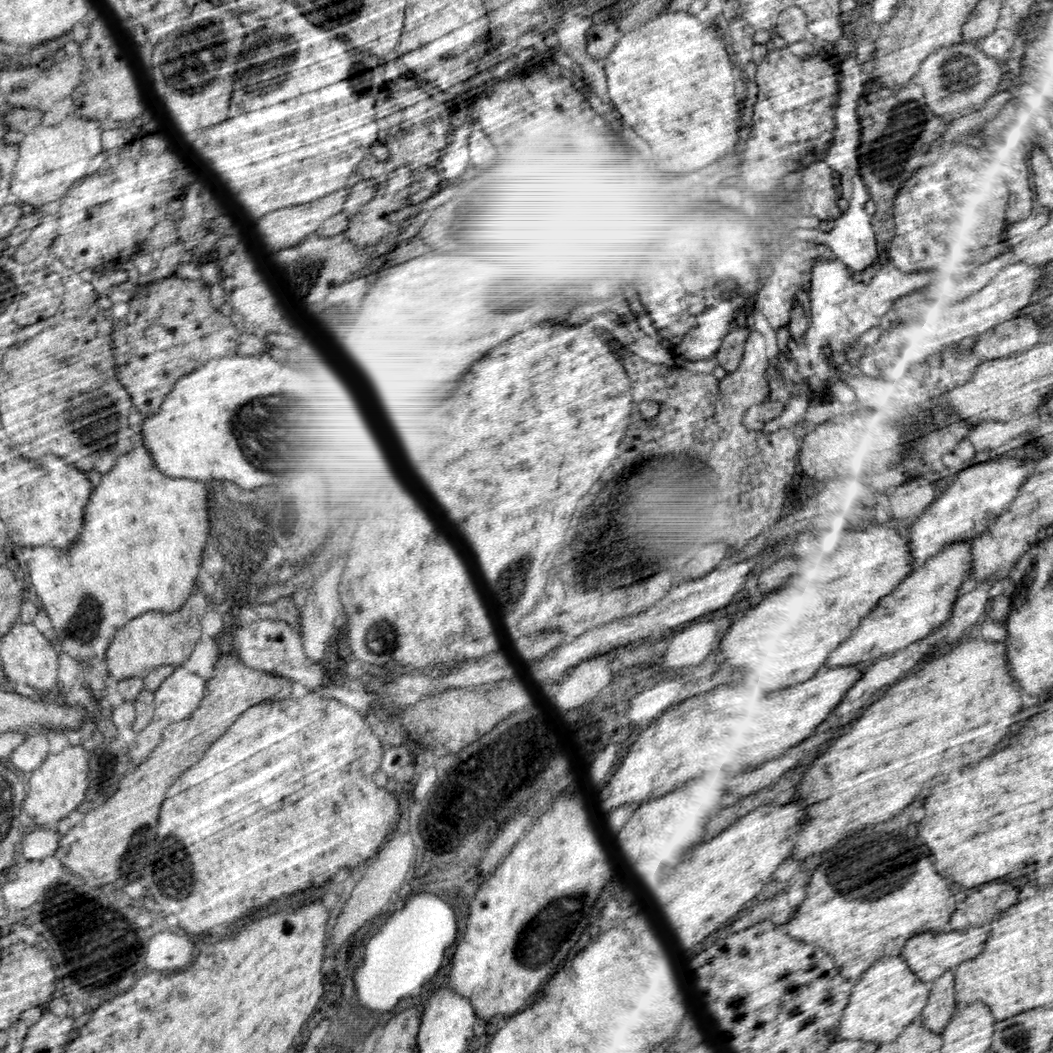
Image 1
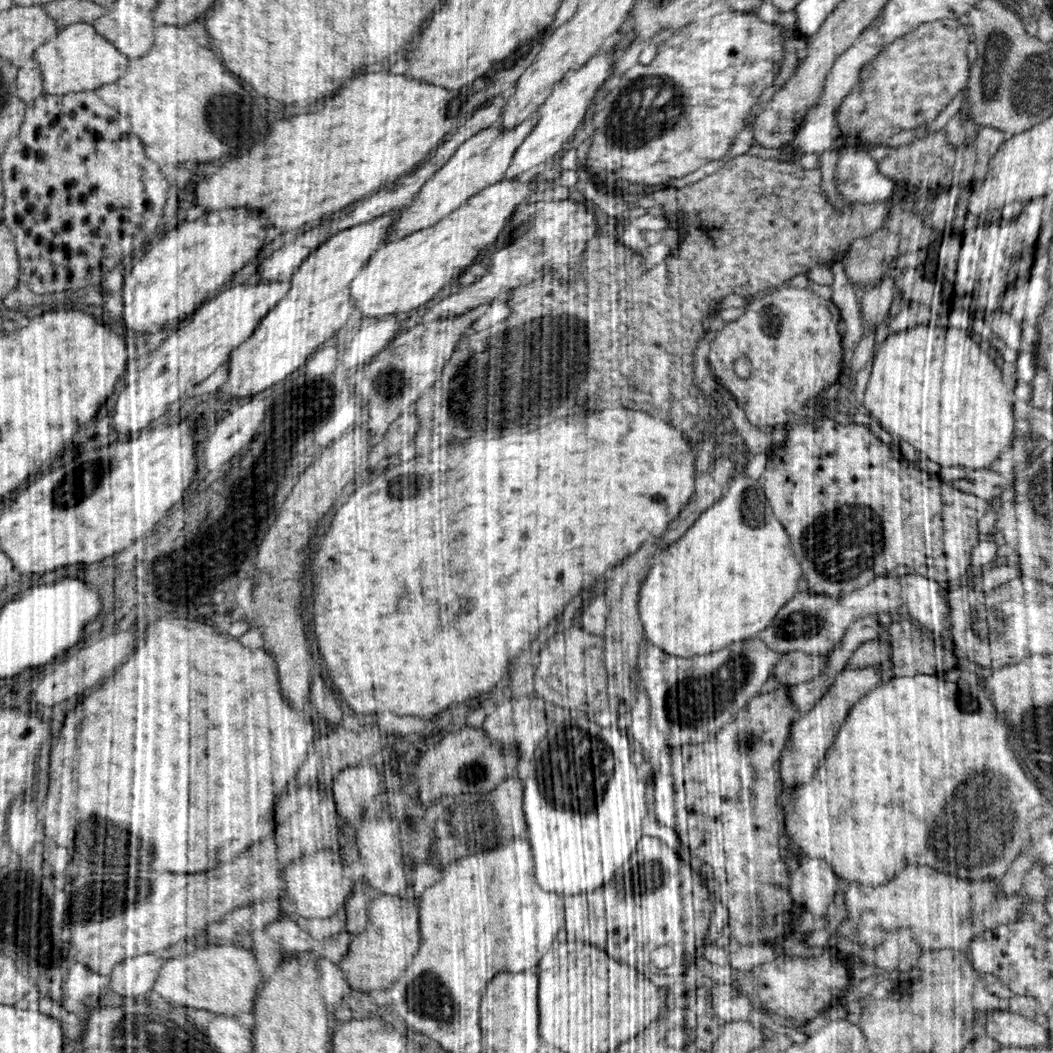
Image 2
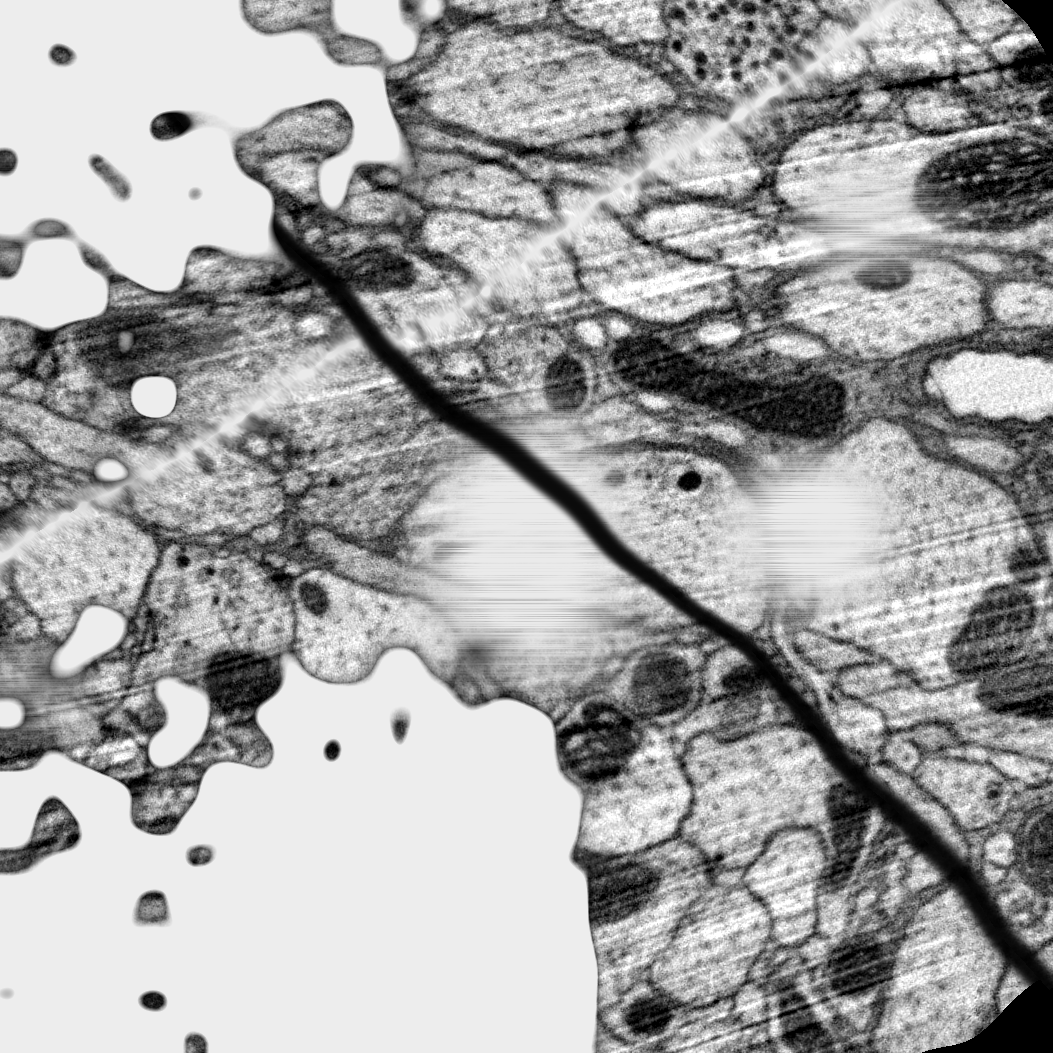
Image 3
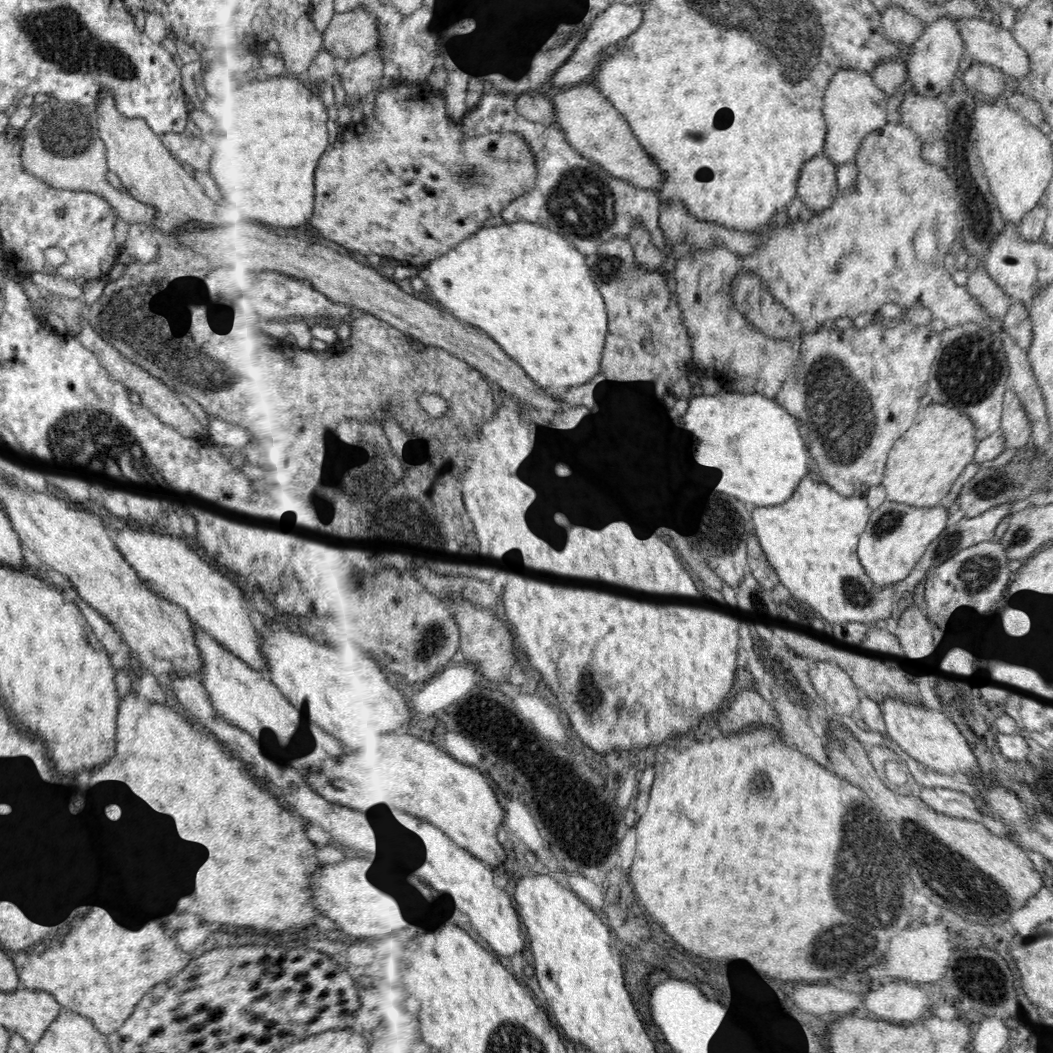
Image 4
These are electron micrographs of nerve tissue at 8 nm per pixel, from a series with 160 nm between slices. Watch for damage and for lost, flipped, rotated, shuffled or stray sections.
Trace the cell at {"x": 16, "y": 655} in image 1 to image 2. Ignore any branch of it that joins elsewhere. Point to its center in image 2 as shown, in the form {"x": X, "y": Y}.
{"x": 373, "y": 1042}

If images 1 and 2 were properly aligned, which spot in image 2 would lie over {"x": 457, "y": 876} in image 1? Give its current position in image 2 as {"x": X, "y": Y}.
{"x": 138, "y": 568}

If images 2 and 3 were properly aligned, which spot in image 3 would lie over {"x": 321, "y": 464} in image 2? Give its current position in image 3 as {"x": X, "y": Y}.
{"x": 658, "y": 419}

